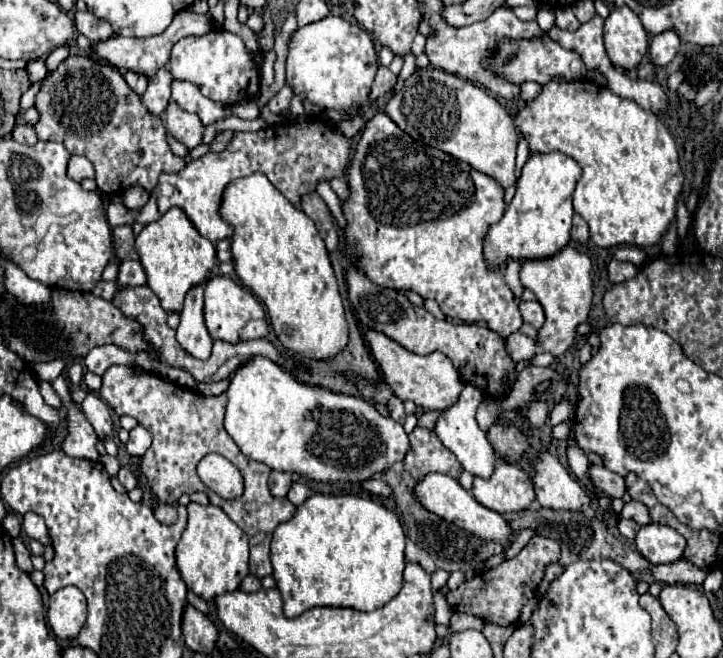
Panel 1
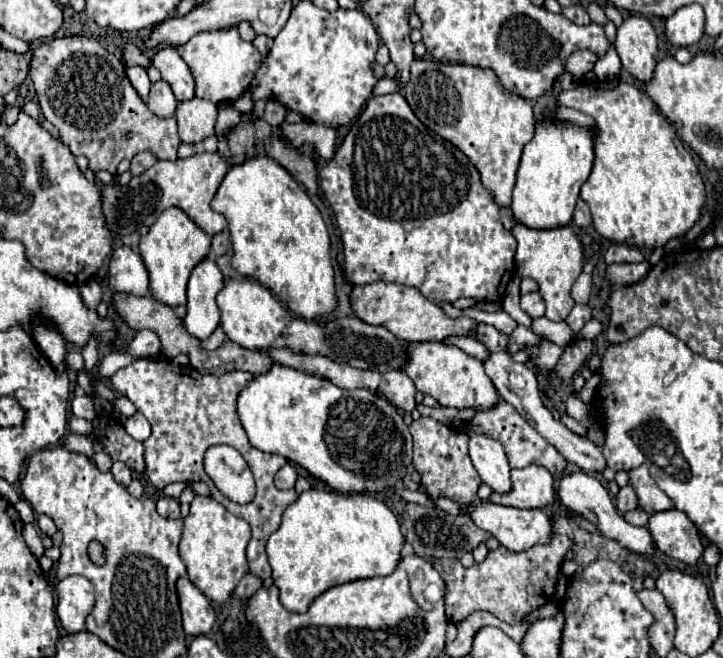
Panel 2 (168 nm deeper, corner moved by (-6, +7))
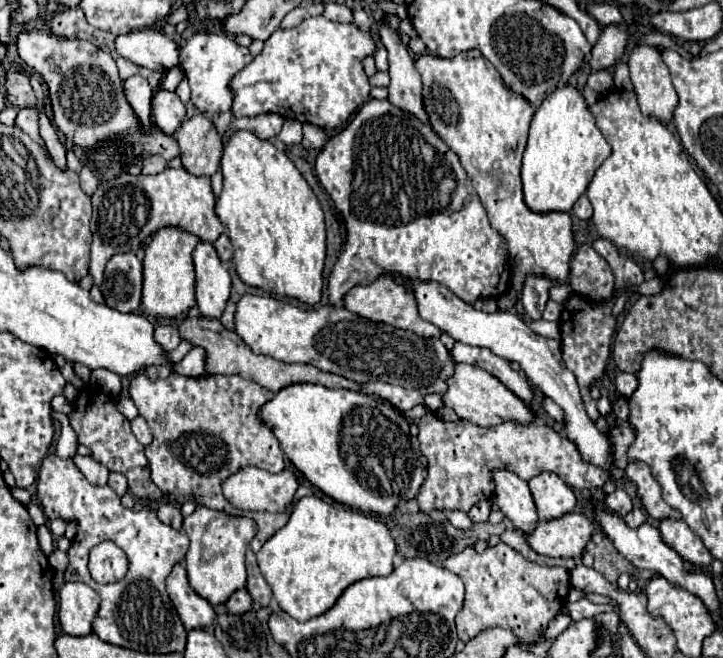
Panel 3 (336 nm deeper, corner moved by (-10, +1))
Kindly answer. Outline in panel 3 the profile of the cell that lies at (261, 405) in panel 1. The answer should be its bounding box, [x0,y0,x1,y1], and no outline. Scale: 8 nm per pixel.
[260,383,424,517]

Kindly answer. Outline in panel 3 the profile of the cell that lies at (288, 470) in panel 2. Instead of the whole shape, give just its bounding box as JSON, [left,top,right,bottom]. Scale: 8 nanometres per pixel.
[222,467,298,513]

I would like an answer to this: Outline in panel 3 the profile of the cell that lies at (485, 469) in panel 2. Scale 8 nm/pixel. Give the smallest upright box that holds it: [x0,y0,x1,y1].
[494,469,538,535]

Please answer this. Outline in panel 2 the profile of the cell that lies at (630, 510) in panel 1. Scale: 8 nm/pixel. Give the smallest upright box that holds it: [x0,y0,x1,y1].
[616,487,638,513]

